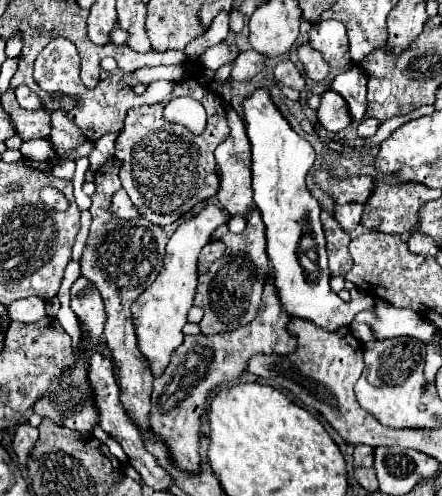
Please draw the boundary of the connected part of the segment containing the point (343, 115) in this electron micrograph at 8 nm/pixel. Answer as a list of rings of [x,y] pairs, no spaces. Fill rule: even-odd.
[[[336,91],[322,93],[322,103],[318,107],[318,123],[334,133],[352,125],[348,105],[340,93]]]

